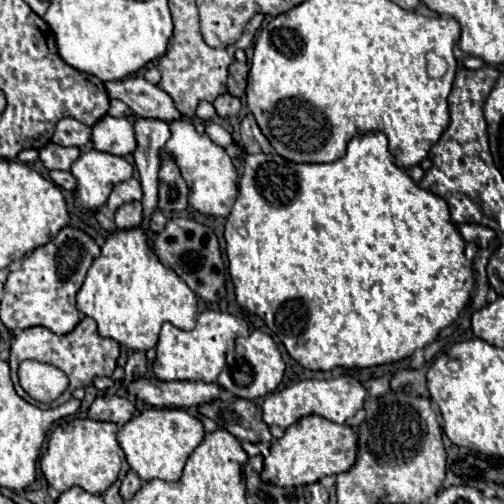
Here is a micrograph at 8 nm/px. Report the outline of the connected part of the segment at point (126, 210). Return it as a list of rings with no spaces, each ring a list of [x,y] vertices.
[[[132,201],[132,203],[124,203],[122,207],[116,209],[116,227],[118,229],[134,229],[140,227],[144,219],[144,211],[142,211],[142,203],[140,201]]]

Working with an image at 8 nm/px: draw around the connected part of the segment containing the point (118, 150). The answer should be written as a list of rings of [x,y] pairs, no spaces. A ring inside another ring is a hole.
[[[106,115],[92,127],[92,145],[98,151],[126,157],[136,149],[134,129],[128,119],[116,119]]]

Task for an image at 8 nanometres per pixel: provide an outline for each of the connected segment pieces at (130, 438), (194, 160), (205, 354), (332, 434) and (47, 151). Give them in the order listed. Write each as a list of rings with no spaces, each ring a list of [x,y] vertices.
[[[146,409],[124,423],[118,431],[118,443],[126,455],[126,461],[142,481],[178,481],[186,459],[202,443],[202,439],[204,425],[184,409]]]
[[[172,121],[170,133],[172,135],[164,145],[164,153],[174,155],[174,161],[190,189],[190,195],[188,195],[190,205],[204,215],[226,217],[238,193],[236,191],[238,173],[230,155],[220,145],[216,145],[206,133],[198,133],[190,121]]]
[[[204,311],[196,327],[192,331],[182,331],[172,323],[164,323],[160,331],[160,339],[156,345],[156,359],[154,359],[154,375],[160,381],[206,381],[214,383],[220,371],[227,366],[226,354],[228,349],[234,349],[238,337],[248,337],[250,331],[246,321],[234,317],[230,313],[220,311]]]
[[[308,415],[288,427],[282,439],[274,439],[270,455],[264,459],[262,479],[278,487],[310,485],[326,475],[348,471],[352,463],[356,463],[356,431],[346,423],[338,425],[320,415]]]
[[[52,141],[46,147],[40,149],[40,161],[44,163],[46,169],[62,169],[62,171],[68,171],[70,165],[80,155],[81,152],[77,147],[60,147],[60,145],[52,143]]]

